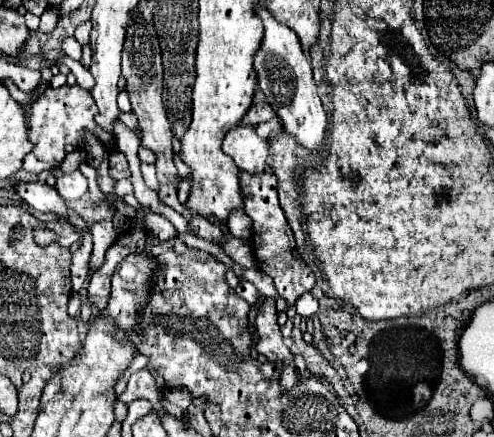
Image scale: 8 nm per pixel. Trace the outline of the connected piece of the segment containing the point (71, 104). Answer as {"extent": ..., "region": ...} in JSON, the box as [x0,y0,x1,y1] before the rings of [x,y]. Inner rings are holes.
{"extent":[24,85,114,175],"region":[[[62,85],[60,89],[48,89],[34,105],[32,105],[32,131],[30,141],[34,143],[34,149],[24,157],[24,169],[38,175],[50,167],[56,165],[56,157],[64,157],[64,147],[74,145],[76,149],[84,147],[84,133],[92,133],[104,147],[110,147],[114,143],[114,135],[102,131],[94,123],[94,115],[98,113],[94,97],[80,89],[78,85]]]}

